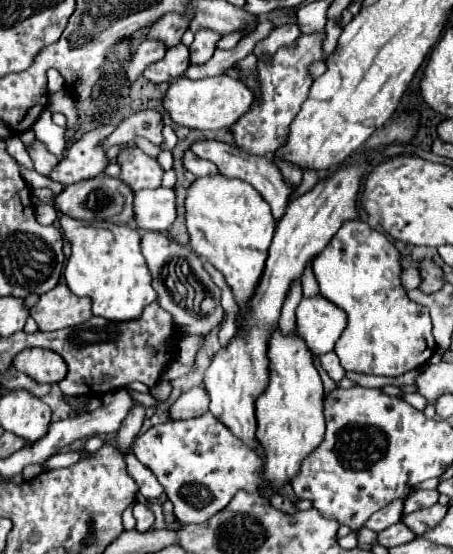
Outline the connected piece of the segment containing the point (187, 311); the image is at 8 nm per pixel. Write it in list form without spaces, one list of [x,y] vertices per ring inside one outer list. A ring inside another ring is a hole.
[[[144,232],[142,234],[142,254],[152,274],[152,286],[158,294],[158,304],[164,310],[170,310],[170,314],[174,314],[178,328],[184,334],[212,332],[220,324],[224,310],[220,306],[220,288],[210,280],[208,272],[202,268],[202,260],[190,248],[164,236],[164,232]],[[180,258],[188,264],[190,274],[180,272]]]

